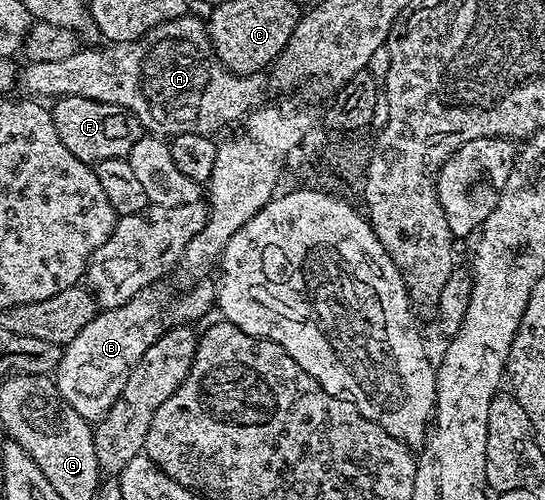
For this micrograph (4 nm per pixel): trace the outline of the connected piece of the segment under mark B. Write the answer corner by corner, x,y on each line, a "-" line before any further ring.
206,279
191,284
194,286
187,293
168,299
158,290
158,287
142,289
135,297
128,299
128,303
95,313
88,327
84,327
84,331
80,331
80,335
76,335
72,343
65,345
62,349
62,358
58,360
56,384
62,400
68,403
68,407
72,407
72,411
76,411
76,415
80,415
85,421
91,423
99,421
120,395
122,383
129,375
130,368
140,359
140,355
144,355
144,351
148,351
148,347
156,343
156,339
160,339
166,330
173,329
176,325
195,323
194,321
200,320
209,309
215,308
215,282
204,280

